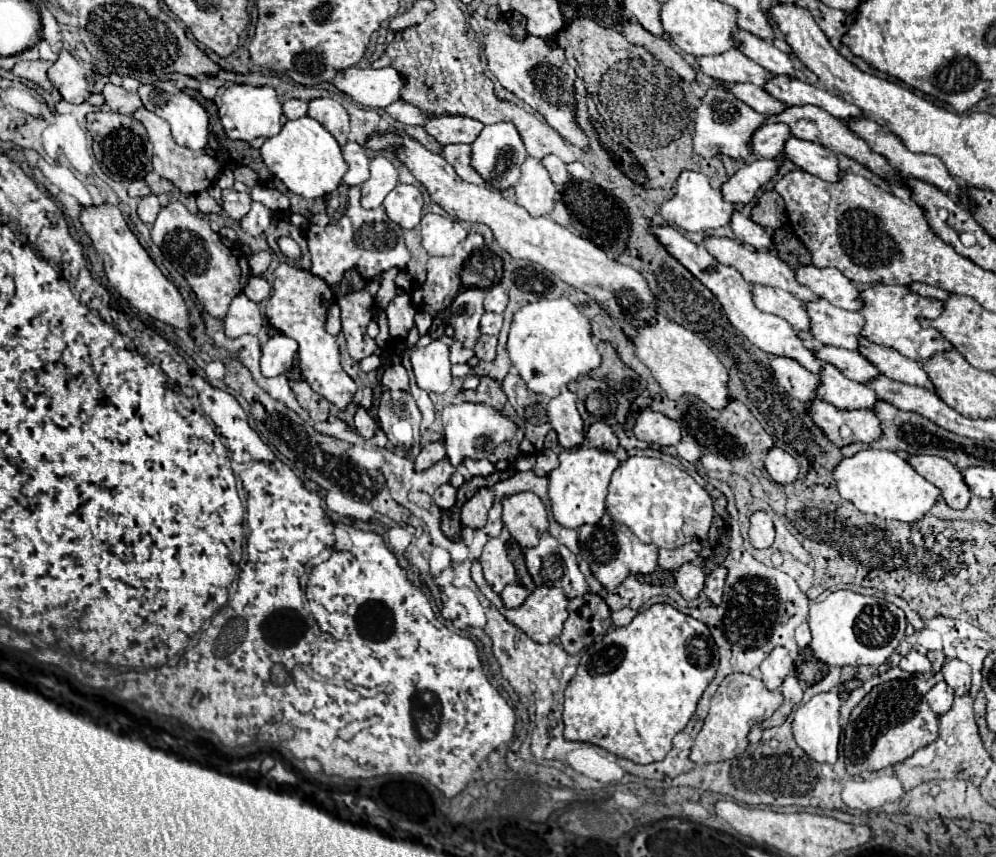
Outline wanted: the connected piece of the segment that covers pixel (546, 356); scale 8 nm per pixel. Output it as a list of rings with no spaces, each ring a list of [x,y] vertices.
[[[555,298],[527,304],[515,312],[507,340],[507,352],[511,364],[517,368],[531,392],[555,398],[571,380],[589,374],[601,364],[597,350],[599,342],[604,341],[591,340],[591,324],[579,312],[579,308],[567,298]]]

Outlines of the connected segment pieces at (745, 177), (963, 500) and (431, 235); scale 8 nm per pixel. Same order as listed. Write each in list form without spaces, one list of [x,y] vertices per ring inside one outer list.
[[[759,158],[753,164],[743,166],[721,186],[723,198],[727,198],[727,202],[735,202],[741,206],[749,204],[757,196],[759,188],[771,180],[777,168],[779,162],[767,158]]]
[[[929,454],[909,456],[907,462],[917,474],[921,474],[925,480],[929,480],[933,486],[941,490],[943,500],[951,508],[963,510],[969,504],[971,492],[963,482],[963,474],[951,462],[939,456],[929,456]]]
[[[421,208],[421,220],[419,220],[419,224],[417,224],[415,228],[417,228],[417,230],[421,230],[421,244],[423,244],[423,248],[427,250],[427,254],[429,254],[429,256],[451,256],[451,254],[453,254],[453,250],[455,250],[455,246],[457,246],[459,242],[463,242],[463,240],[465,240],[465,236],[467,236],[467,230],[463,228],[463,224],[461,224],[461,222],[457,222],[457,220],[451,220],[451,218],[443,218],[443,216],[439,216],[439,214],[425,214],[425,216],[423,216],[422,218],[422,208]]]

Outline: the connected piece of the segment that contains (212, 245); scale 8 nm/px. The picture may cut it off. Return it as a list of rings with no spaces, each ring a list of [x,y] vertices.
[[[171,202],[159,212],[151,228],[151,240],[161,248],[163,256],[171,260],[175,270],[185,276],[205,312],[213,318],[225,318],[231,300],[241,294],[249,282],[251,270],[247,254],[243,258],[235,242],[213,232],[209,222],[191,214],[181,202]]]

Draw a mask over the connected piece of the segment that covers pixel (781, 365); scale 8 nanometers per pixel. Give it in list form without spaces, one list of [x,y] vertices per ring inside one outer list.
[[[773,356],[769,362],[769,368],[773,372],[773,376],[777,378],[777,382],[797,400],[801,400],[803,404],[811,402],[813,398],[817,398],[817,386],[819,386],[819,378],[815,374],[811,374],[809,370],[805,370],[799,362],[795,362],[793,358],[783,358],[783,356]]]

